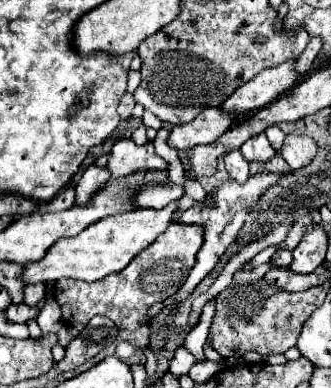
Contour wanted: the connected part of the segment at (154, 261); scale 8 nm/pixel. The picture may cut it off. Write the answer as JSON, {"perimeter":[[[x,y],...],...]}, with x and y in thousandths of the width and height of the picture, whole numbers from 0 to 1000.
{"perimeter":[[[517,575],[498,601],[474,611],[462,637],[426,647],[366,704],[329,709],[287,729],[227,724],[227,719],[178,719],[166,729],[166,776],[184,791],[190,832],[202,843],[257,843],[269,822],[287,812],[317,812],[341,822],[366,848],[408,853],[432,832],[444,832],[438,812],[456,786],[492,781],[517,765],[547,729],[559,729],[571,693],[589,678],[595,647],[613,626],[613,585]]]}

